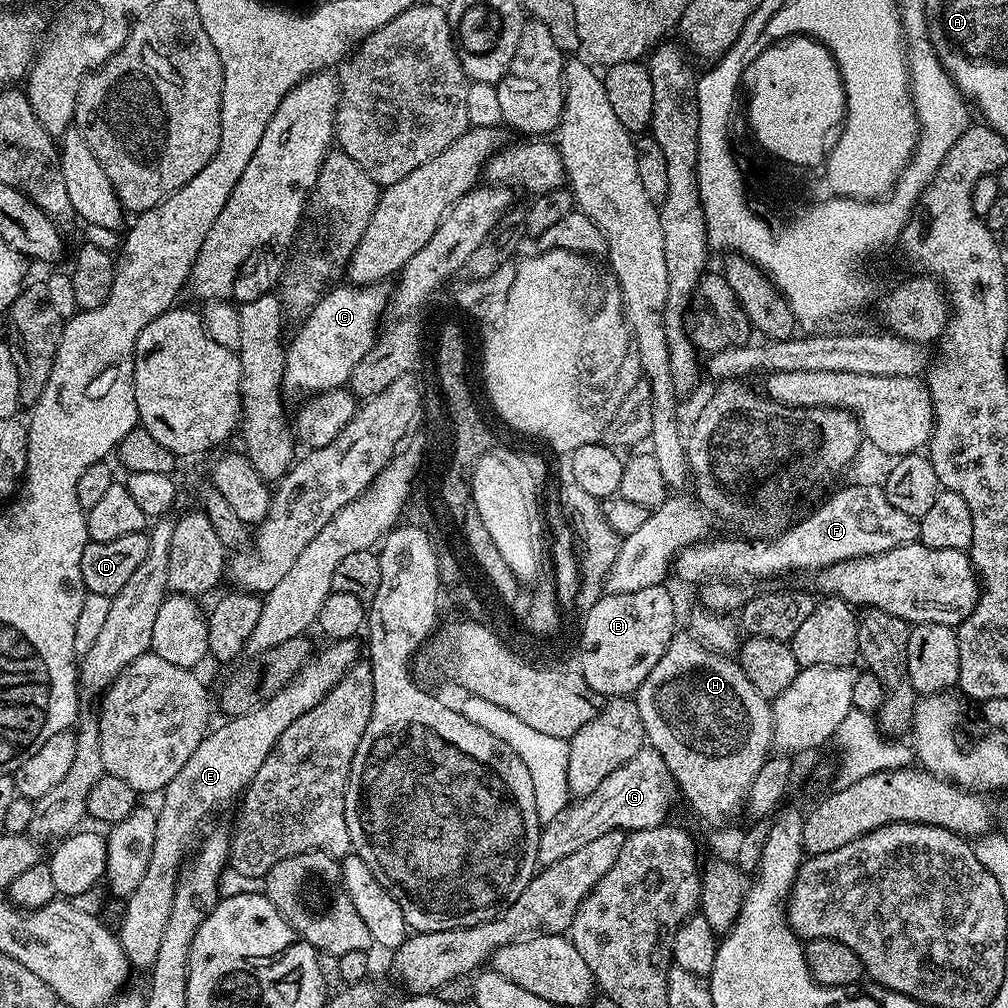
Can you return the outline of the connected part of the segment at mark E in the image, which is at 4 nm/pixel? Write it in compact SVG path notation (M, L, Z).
M355 639L325 643L325 648L311 656L299 674L285 688L278 690L274 698L263 700L250 714L225 719L225 724L217 728L215 725L198 750L186 758L186 766L182 766L163 788L164 801L155 809L154 851L150 854L146 874L142 874L142 882L138 882L138 887L126 897L125 904L128 905L118 927L120 945L133 969L151 969L154 958L158 958L158 946L170 919L180 866L205 831L204 823L211 818L212 812L243 793L254 774L258 774L258 766L266 762L270 750L278 738L282 738L286 726L302 718L306 710L314 710L314 706L318 706L318 702L322 702L329 690L357 663L356 643Z

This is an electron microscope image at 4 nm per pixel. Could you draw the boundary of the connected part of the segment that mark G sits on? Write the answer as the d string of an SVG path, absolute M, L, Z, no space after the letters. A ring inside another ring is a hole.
M645 746L630 758L630 762L618 766L614 774L602 778L602 786L598 786L598 790L569 803L563 812L541 827L538 861L544 866L558 862L566 858L566 854L574 854L574 850L586 846L586 842L594 842L594 838L602 838L602 834L607 832L637 832L663 824L669 819L668 811L677 798L676 782L662 754L658 754L654 747Z

